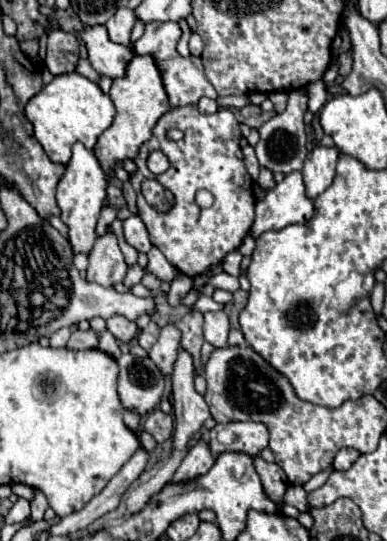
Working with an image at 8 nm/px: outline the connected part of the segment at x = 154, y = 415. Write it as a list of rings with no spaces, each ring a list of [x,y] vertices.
[[[155,409],[145,417],[143,429],[149,435],[153,435],[157,443],[163,443],[165,439],[169,439],[173,435],[173,417],[163,413],[161,409]]]

